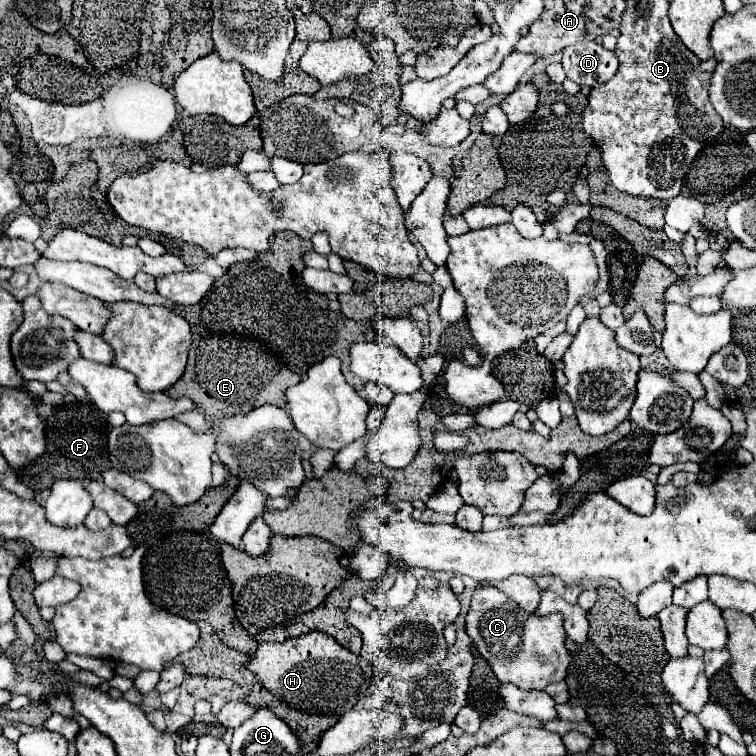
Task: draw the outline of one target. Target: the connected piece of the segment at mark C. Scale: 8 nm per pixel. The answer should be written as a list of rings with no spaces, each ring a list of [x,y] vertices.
[[[487,582],[473,594],[467,614],[467,634],[499,682],[515,684],[521,690],[543,690],[551,682],[561,682],[567,674],[571,656],[563,644],[563,618],[559,614],[529,614]]]

